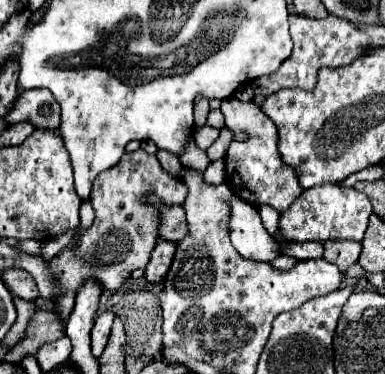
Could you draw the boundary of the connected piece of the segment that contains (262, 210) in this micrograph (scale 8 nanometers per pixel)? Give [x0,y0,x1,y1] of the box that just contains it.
[256,207,280,235]

